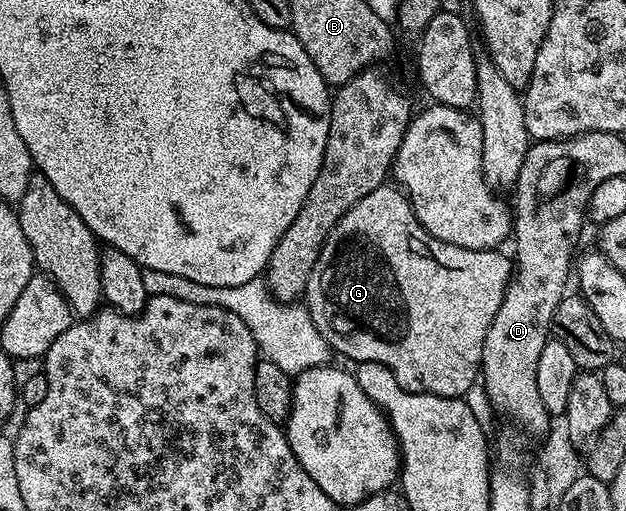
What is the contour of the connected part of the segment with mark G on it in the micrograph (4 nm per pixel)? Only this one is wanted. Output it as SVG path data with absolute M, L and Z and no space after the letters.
M385 182L378 190L370 190L362 202L350 206L346 214L330 230L330 234L324 239L324 245L320 247L318 258L314 262L314 270L308 279L308 285L304 288L302 297L314 326L318 326L318 334L326 338L329 349L333 353L341 352L351 362L378 362L384 364L394 374L400 388L407 392L421 392L422 394L434 394L435 396L454 396L457 398L467 397L472 383L477 383L480 376L480 355L486 334L490 330L490 322L494 322L494 314L504 301L504 295L511 284L514 275L514 264L511 259L503 256L500 250L466 250L462 246L450 246L450 242L442 242L434 238L418 222L414 214L412 204L407 195L399 187Z

